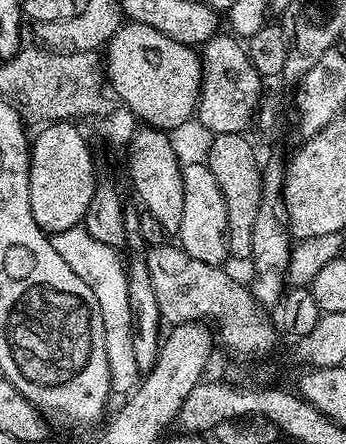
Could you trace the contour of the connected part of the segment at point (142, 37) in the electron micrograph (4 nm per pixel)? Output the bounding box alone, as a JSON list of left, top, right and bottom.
[103,21,201,133]

